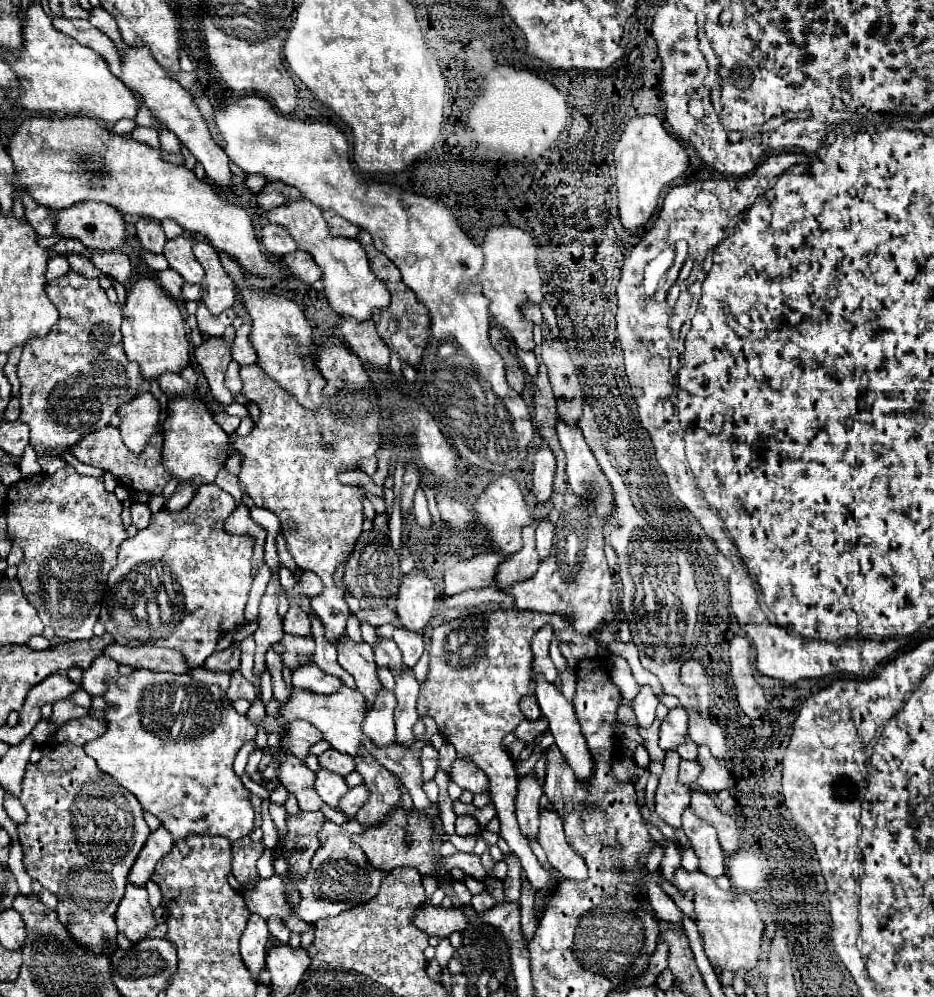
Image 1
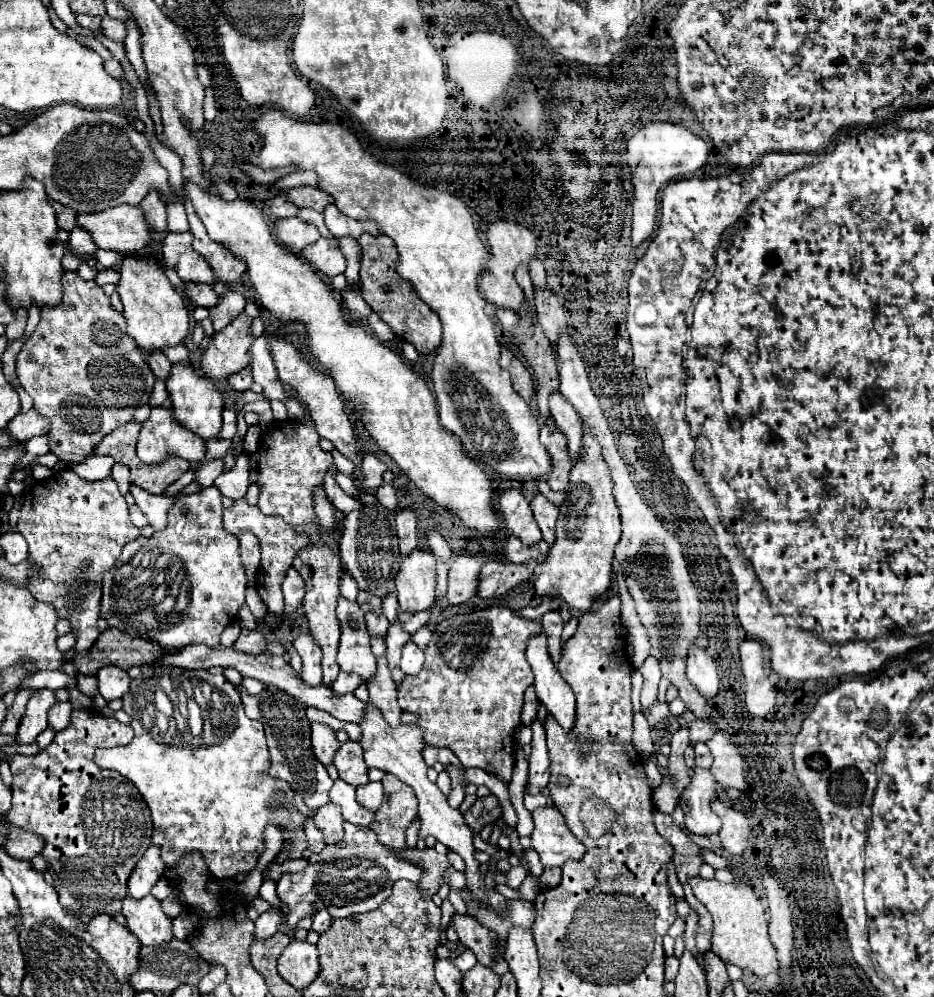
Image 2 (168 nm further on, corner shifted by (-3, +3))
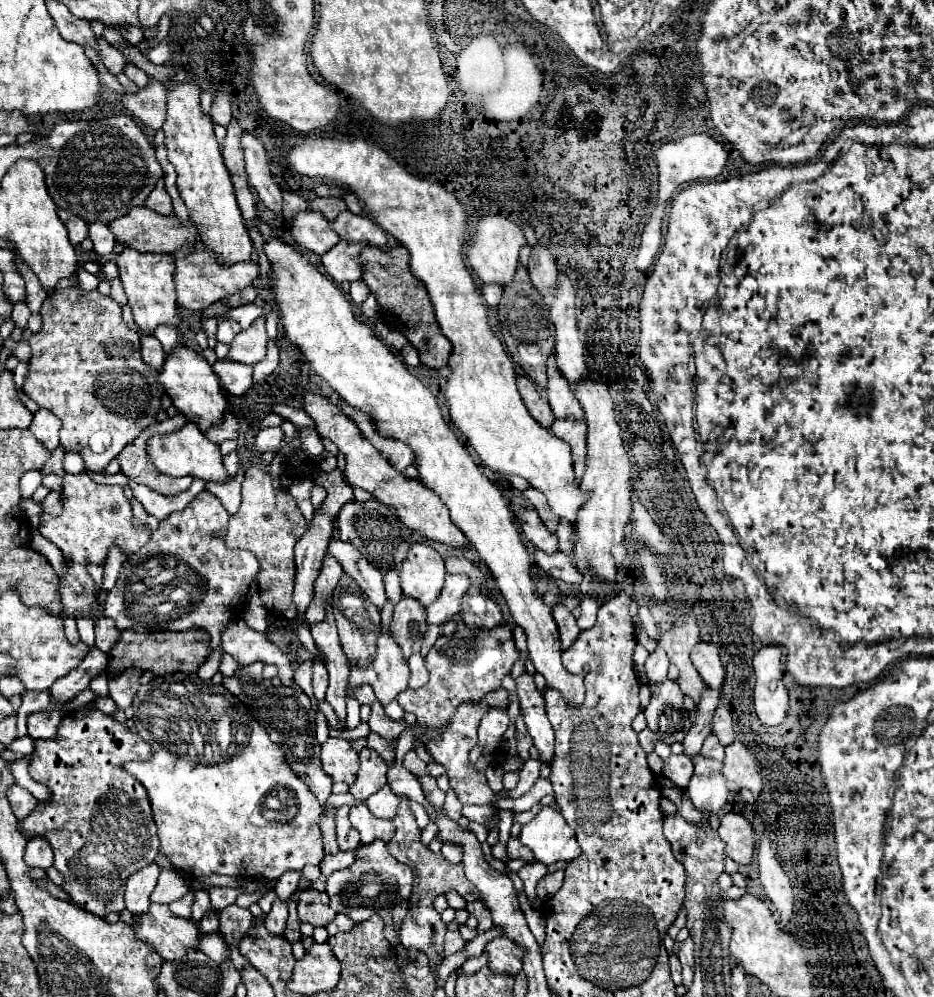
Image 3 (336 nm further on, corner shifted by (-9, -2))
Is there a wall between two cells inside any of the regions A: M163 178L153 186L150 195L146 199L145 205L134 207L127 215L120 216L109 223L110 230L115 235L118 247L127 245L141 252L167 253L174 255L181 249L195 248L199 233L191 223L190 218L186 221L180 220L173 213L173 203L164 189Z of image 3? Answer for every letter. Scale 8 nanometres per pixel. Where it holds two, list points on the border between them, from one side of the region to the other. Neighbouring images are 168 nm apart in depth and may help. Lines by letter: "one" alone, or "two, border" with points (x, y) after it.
A: two, border (144, 206), (160, 214), (170, 214), (172, 211)

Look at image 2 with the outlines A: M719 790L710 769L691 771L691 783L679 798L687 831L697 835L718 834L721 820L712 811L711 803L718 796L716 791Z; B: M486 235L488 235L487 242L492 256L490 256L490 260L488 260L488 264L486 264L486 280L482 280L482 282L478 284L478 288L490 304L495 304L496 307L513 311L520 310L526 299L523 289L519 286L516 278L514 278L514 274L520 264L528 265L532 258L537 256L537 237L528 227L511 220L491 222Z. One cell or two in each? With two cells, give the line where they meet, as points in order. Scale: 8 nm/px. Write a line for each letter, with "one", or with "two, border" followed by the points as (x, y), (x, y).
A: one
B: one

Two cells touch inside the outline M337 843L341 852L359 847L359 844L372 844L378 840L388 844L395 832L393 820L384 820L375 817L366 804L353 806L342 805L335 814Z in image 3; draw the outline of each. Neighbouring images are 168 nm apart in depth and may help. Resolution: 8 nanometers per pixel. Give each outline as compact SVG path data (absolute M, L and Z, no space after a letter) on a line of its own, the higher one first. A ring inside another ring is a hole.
M366 804L350 808L349 821L358 830L361 844L372 844L378 840L388 844L395 832L393 820L375 817Z
M342 805L337 808L335 814L337 843L341 852L358 848L361 844L358 830L355 830L349 821L350 808L348 805Z

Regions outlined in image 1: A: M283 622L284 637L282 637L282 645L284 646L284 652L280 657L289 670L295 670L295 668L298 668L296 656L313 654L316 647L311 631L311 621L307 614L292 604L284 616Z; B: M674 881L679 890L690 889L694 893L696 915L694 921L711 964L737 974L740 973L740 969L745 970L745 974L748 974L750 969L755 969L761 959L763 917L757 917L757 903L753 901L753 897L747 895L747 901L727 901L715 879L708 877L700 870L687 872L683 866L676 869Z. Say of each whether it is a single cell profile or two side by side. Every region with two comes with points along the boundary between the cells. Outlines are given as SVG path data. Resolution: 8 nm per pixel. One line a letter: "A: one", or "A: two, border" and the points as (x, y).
A: two, border (284, 634), (298, 636), (311, 636)
B: one

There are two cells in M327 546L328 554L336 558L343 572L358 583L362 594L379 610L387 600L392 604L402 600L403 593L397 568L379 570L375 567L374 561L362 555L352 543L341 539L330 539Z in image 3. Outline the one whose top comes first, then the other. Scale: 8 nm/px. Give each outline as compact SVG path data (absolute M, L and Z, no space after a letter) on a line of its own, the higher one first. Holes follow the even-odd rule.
M330 539L327 546L328 554L336 558L343 572L354 579L368 601L381 610L387 601L387 595L383 572L375 567L374 561L362 555L352 543L341 541L341 539Z
M393 567L383 570L382 572L387 600L390 600L392 604L399 603L403 597L399 579L399 570Z

